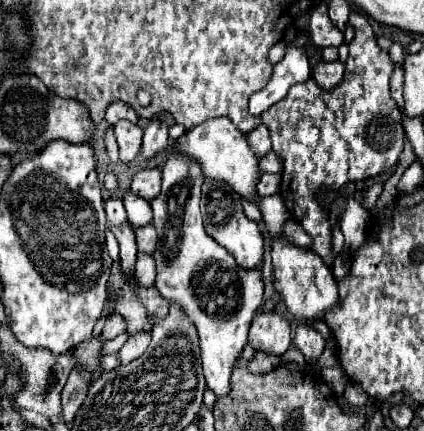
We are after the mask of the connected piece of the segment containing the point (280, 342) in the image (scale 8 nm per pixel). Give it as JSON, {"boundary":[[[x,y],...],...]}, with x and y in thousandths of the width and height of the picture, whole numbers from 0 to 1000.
{"boundary":[[[649,724],[606,729],[592,747],[587,798],[601,812],[663,826],[686,798],[686,761],[682,761],[677,738]]]}

